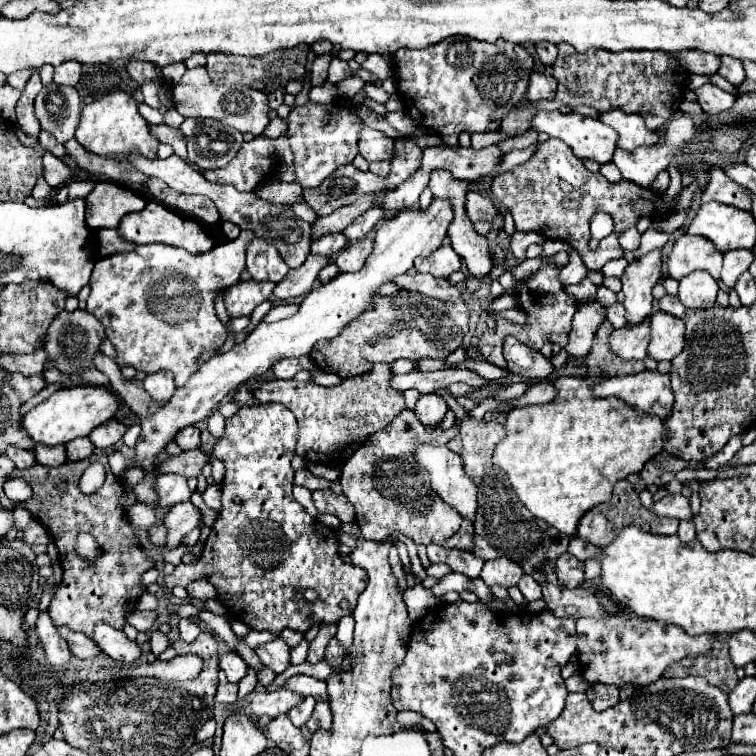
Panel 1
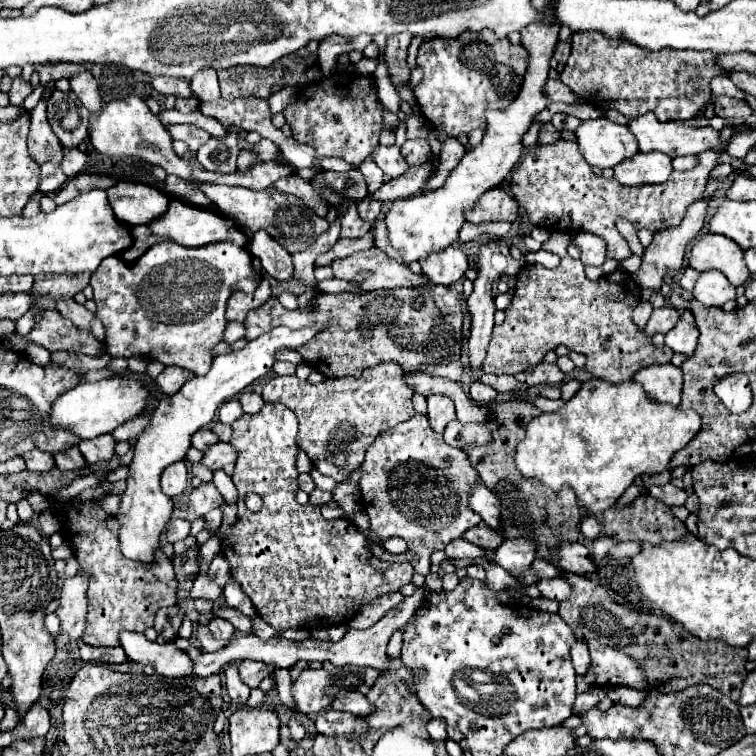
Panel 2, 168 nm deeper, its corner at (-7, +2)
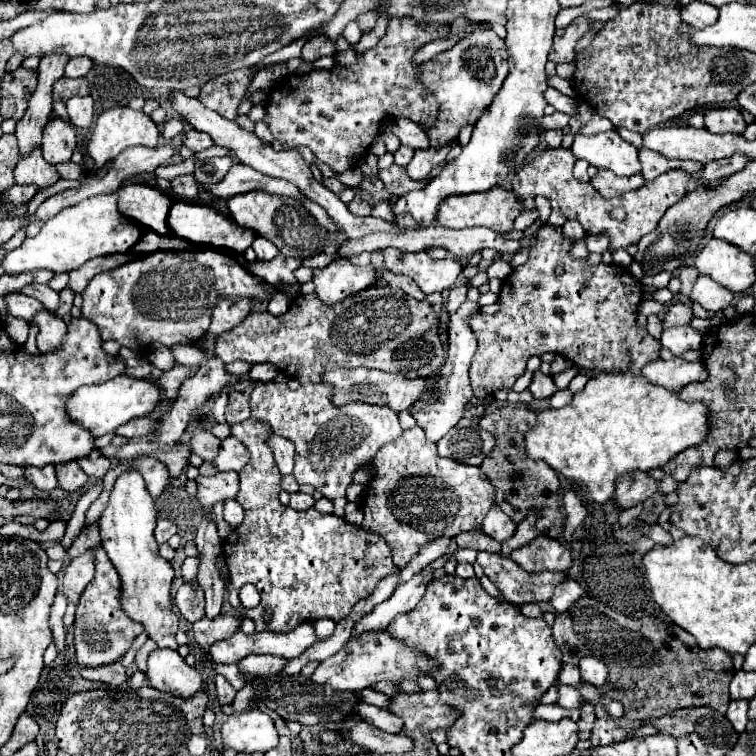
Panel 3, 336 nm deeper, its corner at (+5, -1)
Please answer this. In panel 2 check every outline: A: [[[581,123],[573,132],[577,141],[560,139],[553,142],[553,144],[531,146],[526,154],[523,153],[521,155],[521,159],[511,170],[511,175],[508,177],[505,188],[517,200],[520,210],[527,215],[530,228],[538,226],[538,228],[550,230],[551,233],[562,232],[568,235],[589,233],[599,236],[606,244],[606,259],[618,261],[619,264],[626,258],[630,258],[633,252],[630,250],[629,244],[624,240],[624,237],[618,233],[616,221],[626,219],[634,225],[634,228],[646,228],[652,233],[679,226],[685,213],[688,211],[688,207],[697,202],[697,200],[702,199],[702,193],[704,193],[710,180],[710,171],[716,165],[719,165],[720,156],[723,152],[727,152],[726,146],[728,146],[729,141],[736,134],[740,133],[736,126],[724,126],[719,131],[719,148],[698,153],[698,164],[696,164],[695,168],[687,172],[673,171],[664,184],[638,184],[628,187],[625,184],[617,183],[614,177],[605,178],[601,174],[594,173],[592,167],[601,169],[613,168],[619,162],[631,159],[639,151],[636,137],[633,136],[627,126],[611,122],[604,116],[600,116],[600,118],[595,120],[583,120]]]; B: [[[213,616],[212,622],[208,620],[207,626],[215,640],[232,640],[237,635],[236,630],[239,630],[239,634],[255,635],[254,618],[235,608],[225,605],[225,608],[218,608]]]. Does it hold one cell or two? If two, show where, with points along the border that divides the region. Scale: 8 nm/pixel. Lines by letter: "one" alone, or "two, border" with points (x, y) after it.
A: two, border (577, 141), (579, 152), (591, 167)
B: two, border (214, 617), (224, 617), (236, 629)

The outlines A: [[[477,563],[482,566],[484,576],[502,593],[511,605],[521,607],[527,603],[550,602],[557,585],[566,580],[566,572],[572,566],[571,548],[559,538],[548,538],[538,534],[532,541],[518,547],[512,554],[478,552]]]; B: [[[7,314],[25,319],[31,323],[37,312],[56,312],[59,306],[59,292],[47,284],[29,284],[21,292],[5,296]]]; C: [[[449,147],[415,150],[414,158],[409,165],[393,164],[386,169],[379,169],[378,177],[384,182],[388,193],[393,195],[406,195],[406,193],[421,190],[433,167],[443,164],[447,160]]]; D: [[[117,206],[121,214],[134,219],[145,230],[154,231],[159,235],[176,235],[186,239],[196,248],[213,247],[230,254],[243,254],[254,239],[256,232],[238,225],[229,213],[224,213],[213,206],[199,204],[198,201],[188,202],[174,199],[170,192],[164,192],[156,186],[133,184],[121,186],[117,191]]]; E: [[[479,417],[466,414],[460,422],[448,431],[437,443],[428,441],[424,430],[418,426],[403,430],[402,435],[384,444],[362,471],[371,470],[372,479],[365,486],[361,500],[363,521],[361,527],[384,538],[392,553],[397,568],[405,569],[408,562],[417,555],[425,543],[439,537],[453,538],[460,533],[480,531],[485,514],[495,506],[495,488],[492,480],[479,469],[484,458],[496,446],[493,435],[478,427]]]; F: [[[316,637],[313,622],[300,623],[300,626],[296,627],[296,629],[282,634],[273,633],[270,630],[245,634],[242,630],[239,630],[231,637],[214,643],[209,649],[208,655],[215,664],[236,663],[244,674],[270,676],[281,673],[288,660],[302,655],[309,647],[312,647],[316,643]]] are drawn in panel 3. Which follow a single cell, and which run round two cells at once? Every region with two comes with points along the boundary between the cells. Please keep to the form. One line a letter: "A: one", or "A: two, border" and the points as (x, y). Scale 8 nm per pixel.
A: two, border (508, 556), (527, 572), (540, 572), (544, 570), (565, 572)
B: two, border (21, 292), (33, 296), (45, 309)
C: two, border (405, 167), (409, 176), (424, 181)
D: two, border (174, 199), (166, 219), (167, 227), (171, 233)
E: two, border (437, 443), (436, 450), (441, 456), (464, 464), (478, 466)
F: two, border (288, 659), (275, 654), (250, 653), (236, 663)

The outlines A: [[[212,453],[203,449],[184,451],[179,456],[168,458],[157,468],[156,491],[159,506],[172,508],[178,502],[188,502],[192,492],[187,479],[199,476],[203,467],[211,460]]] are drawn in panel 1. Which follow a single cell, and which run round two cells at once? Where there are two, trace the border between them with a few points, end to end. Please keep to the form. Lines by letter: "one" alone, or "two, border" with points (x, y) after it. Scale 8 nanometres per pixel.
A: two, border (158, 475), (171, 472), (184, 475), (187, 478)

